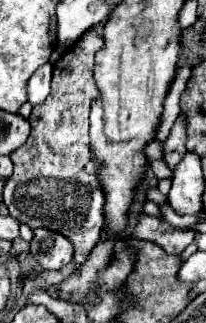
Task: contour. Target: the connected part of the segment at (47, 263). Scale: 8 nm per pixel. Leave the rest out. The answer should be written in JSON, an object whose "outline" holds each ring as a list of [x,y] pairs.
{"outline":[[[38,228],[34,230],[34,238],[30,242],[30,252],[38,260],[38,264],[46,270],[58,270],[72,260],[72,244],[68,238],[52,230]]]}

